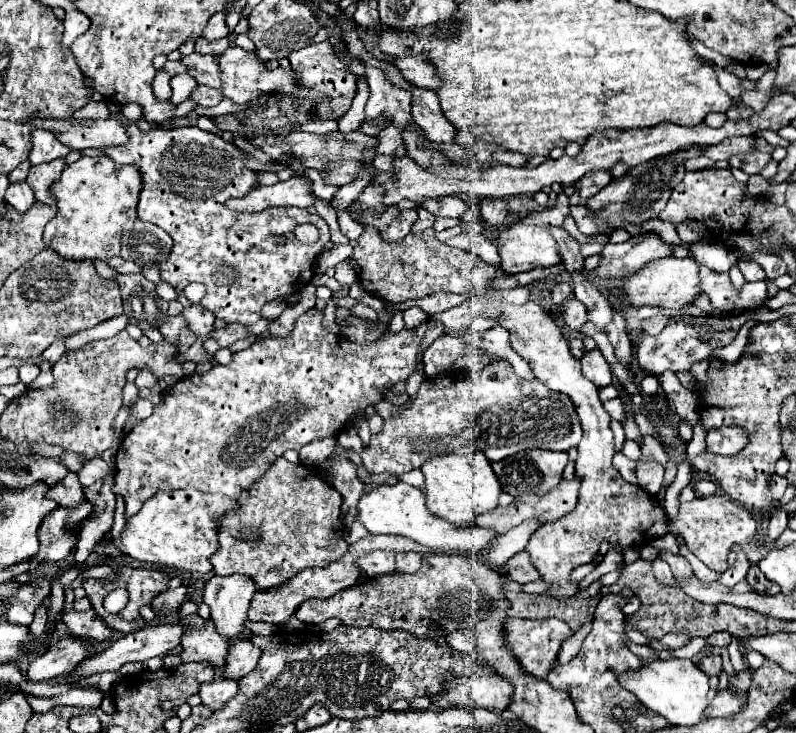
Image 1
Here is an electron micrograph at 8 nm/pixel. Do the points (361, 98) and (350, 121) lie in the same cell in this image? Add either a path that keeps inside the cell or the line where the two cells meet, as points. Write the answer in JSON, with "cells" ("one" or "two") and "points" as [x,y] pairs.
{"cells":"one","points":[[357,110]]}

